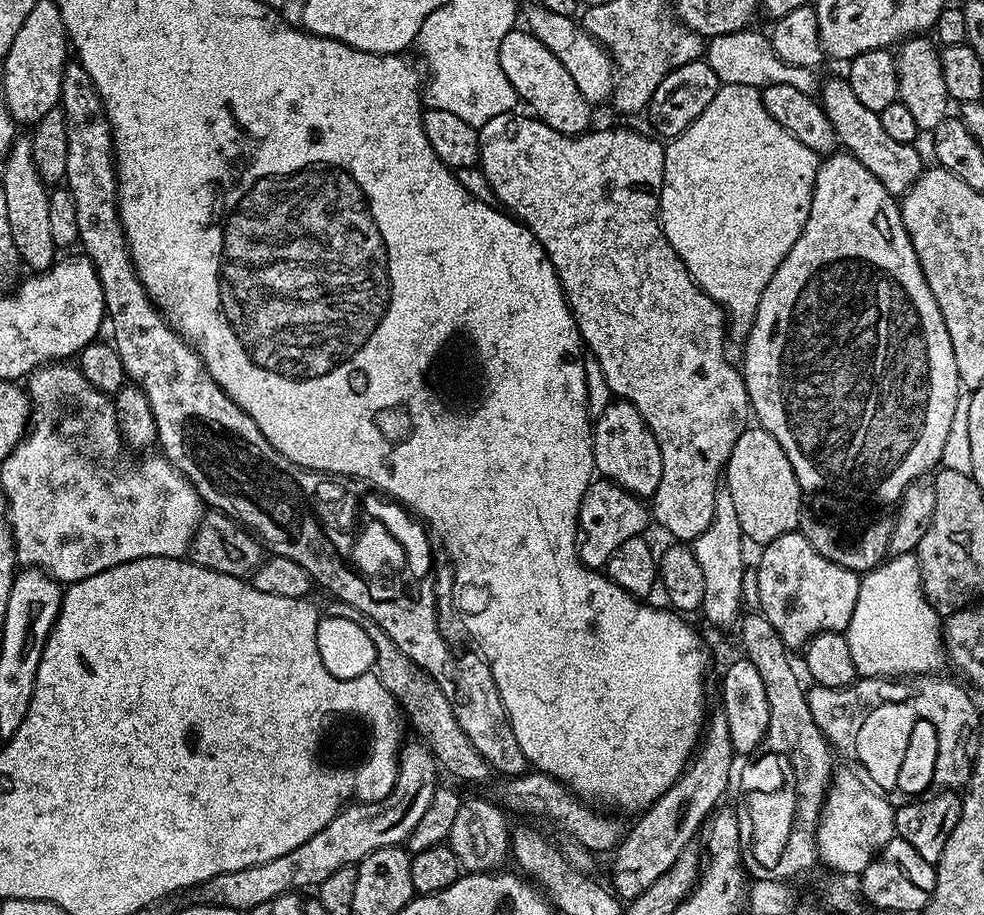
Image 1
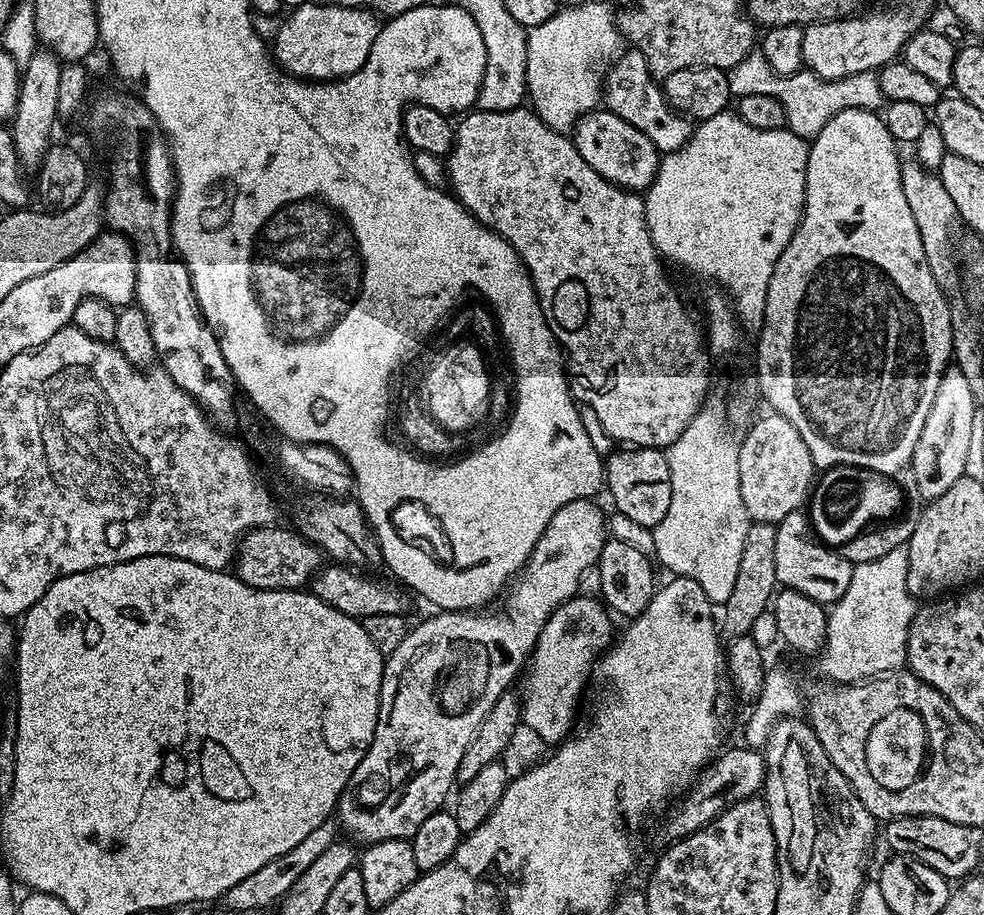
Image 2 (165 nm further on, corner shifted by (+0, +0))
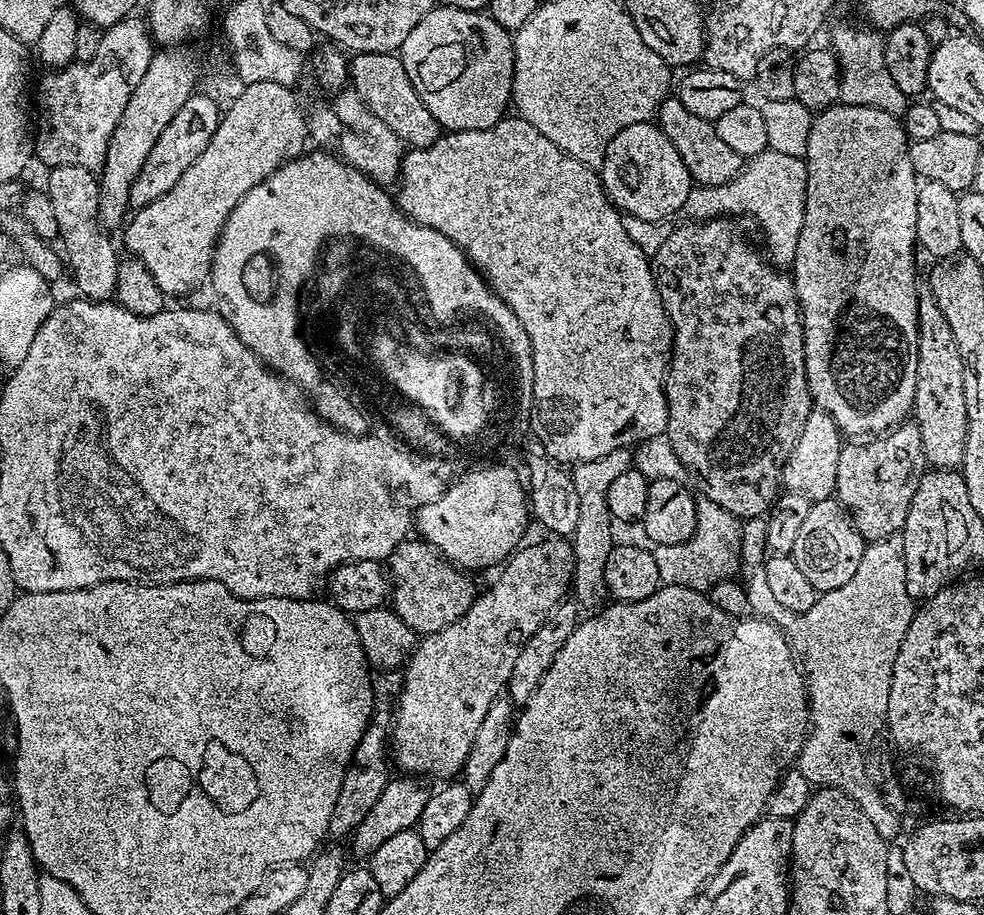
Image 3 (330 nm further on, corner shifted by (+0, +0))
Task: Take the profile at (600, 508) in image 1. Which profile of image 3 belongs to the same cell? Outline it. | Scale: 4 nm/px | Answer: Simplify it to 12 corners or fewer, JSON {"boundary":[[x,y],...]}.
{"boundary":[[571,539],[521,543],[408,657],[401,773],[452,778],[572,583]]}

